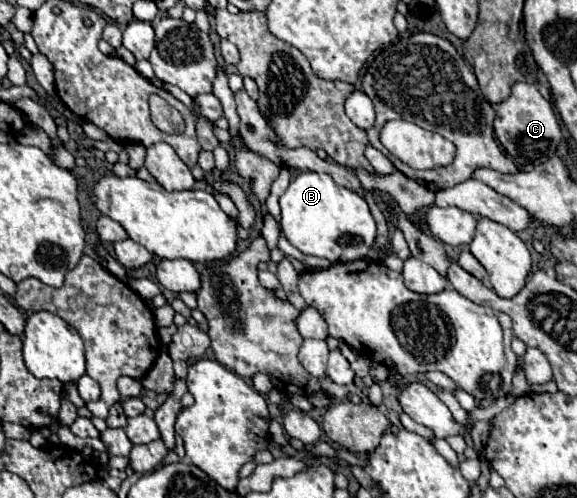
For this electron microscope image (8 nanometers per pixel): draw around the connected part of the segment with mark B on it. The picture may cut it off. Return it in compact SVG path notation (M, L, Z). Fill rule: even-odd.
M300 173L280 197L282 231L286 239L306 255L326 257L330 263L366 259L376 239L376 221L368 203L352 189L334 183L326 173Z

